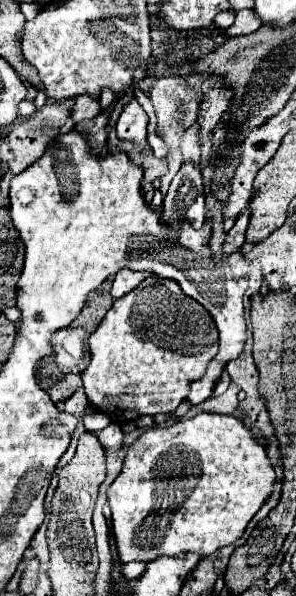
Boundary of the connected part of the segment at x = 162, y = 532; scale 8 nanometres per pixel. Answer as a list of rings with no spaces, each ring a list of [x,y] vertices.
[[[198,413],[192,419],[178,419],[170,427],[148,429],[132,447],[128,447],[124,469],[108,489],[120,561],[152,561],[160,555],[180,553],[198,553],[206,557],[236,543],[252,517],[272,495],[276,481],[278,477],[264,445],[256,443],[252,431],[234,415]]]

